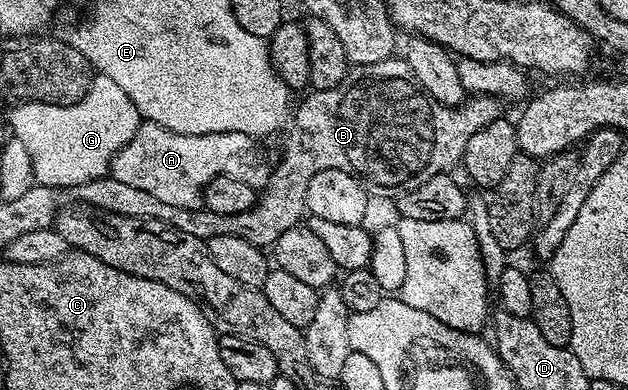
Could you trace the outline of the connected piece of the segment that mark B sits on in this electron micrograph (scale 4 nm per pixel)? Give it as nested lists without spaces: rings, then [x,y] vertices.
[[[392,58],[390,60],[382,60],[381,62],[373,62],[372,64],[357,64],[348,71],[347,77],[341,81],[337,86],[333,86],[329,90],[321,90],[316,92],[314,90],[308,91],[303,101],[299,104],[299,109],[294,109],[293,120],[295,116],[295,125],[291,128],[291,137],[287,140],[287,145],[283,148],[283,161],[280,164],[274,165],[269,182],[261,190],[261,195],[258,197],[255,207],[248,212],[241,214],[217,214],[216,212],[208,212],[206,208],[200,206],[194,210],[190,208],[182,208],[181,206],[165,206],[165,202],[160,202],[159,199],[153,198],[153,194],[145,194],[145,190],[137,190],[137,186],[129,186],[126,182],[117,182],[109,174],[103,176],[102,179],[91,180],[87,184],[77,185],[75,187],[68,187],[65,194],[68,196],[68,201],[78,202],[80,204],[89,204],[92,208],[101,208],[104,212],[112,212],[113,214],[121,214],[122,216],[132,216],[133,218],[149,218],[150,220],[160,220],[166,224],[170,224],[172,228],[185,234],[193,234],[197,238],[201,238],[204,242],[214,236],[221,234],[233,234],[237,238],[245,238],[249,242],[260,246],[267,246],[274,241],[276,236],[285,234],[285,230],[289,230],[293,226],[297,226],[307,212],[307,203],[305,202],[305,190],[309,190],[309,181],[313,178],[313,174],[321,174],[321,170],[345,170],[350,172],[352,176],[359,179],[360,184],[366,186],[368,189],[374,190],[376,188],[379,192],[391,192],[391,194],[398,194],[400,192],[409,191],[413,187],[421,186],[423,182],[428,182],[429,178],[434,175],[441,175],[443,173],[450,173],[454,164],[455,167],[462,161],[463,151],[469,142],[469,138],[473,138],[473,134],[477,134],[477,130],[481,130],[481,126],[489,126],[489,122],[500,119],[501,108],[500,101],[493,96],[477,96],[472,95],[470,98],[464,99],[462,104],[454,105],[454,107],[442,104],[436,100],[431,99],[431,95],[424,92],[422,88],[414,81],[415,75],[413,70],[407,65],[406,59]]]

